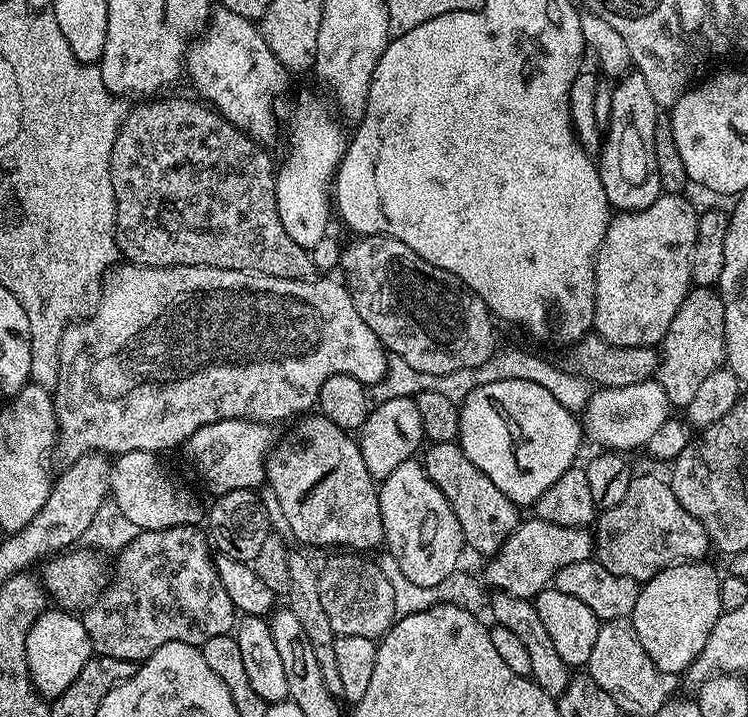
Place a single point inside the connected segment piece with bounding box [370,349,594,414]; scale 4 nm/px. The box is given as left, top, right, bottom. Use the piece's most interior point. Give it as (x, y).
(573, 391)

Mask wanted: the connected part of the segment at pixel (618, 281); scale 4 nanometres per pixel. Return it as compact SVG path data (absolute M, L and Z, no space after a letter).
M661 194L650 206L637 212L621 212L608 221L606 238L596 255L596 313L594 332L614 346L659 345L678 314L678 306L693 287L690 258L698 238L698 208L684 194Z

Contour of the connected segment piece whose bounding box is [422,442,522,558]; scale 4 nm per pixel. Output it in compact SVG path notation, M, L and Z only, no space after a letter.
M429 443L422 452L422 463L426 474L442 490L446 502L450 502L450 510L454 510L454 518L458 518L458 526L462 526L464 543L469 549L481 552L484 558L491 558L496 551L514 534L514 530L522 523L521 509L466 454L460 449L459 443L434 444Z

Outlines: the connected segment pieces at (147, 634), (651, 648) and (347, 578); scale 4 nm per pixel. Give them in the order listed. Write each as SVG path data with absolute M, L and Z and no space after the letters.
M187 524L166 530L137 531L134 539L120 549L115 560L116 577L107 581L99 598L82 612L95 655L143 662L158 650L158 646L166 646L166 642L202 646L210 638L227 636L233 631L238 613L226 586L222 586L209 537L199 527Z
M685 562L683 564L671 564L664 568L656 576L651 576L643 581L638 602L634 602L634 610L631 614L632 628L638 634L638 642L642 642L642 650L650 654L650 662L658 666L658 670L665 674L679 672L684 674L695 659L702 654L706 640L718 622L721 610L718 602L718 586L721 573L715 572L708 562Z
M344 550L339 554L332 555L340 556L330 557L329 560L325 562L324 568L322 564L322 567L319 569L320 581L318 582L318 595L322 597L322 606L326 610L326 618L330 618L330 626L336 631L337 636L349 636L350 638L370 638L371 640L379 641L380 637L392 627L398 616L398 611L396 612L396 588L392 585L391 578L388 577L387 574L384 573L374 561L368 560L372 558L369 558L367 555L357 554L351 550Z

